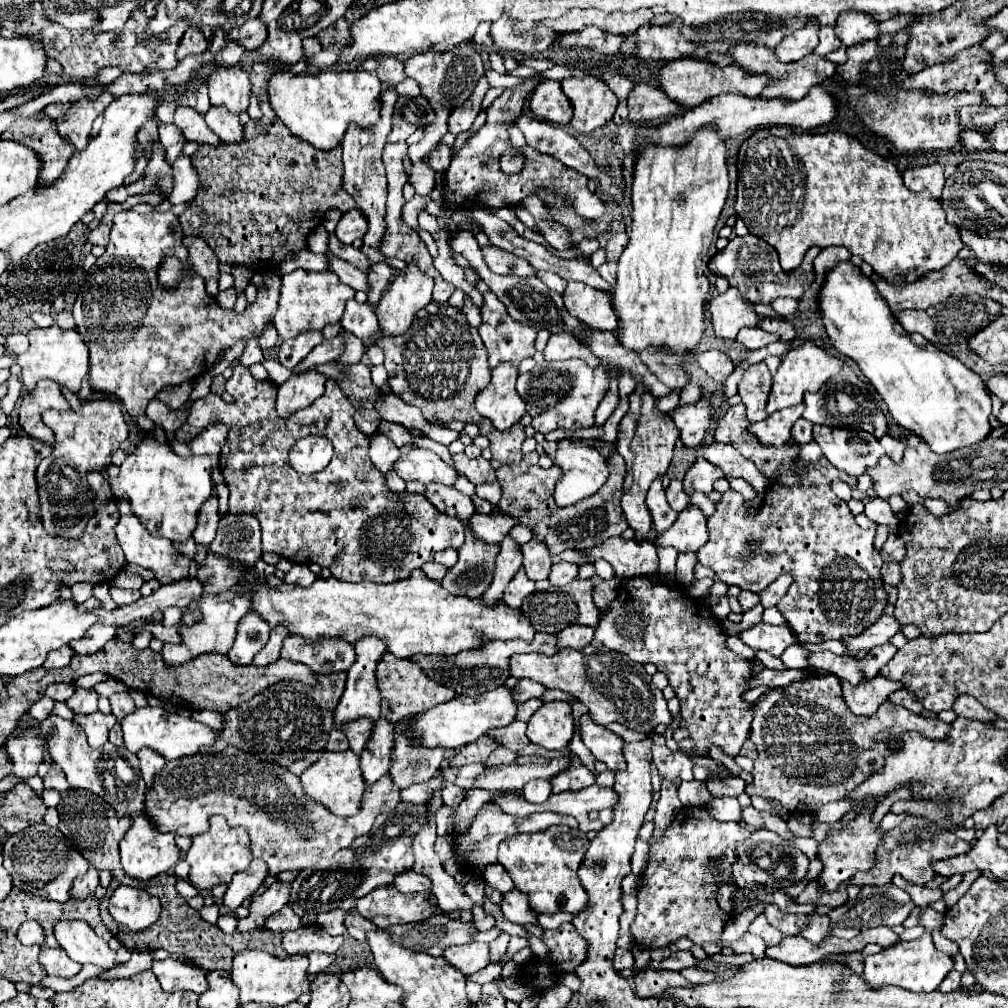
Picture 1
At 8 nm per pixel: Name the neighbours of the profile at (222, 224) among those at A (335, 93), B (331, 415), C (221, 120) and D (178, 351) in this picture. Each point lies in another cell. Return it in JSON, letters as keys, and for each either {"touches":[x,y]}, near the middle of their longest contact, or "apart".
{"A":{"touches":[301,139]},"B":"apart","C":{"touches":[239,143]},"D":{"touches":[181,227]}}

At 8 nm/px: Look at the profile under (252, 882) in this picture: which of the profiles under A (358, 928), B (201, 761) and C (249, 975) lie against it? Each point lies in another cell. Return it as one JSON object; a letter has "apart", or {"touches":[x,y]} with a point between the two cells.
{"A":"apart","B":{"touches":[263,862]},"C":"apart"}

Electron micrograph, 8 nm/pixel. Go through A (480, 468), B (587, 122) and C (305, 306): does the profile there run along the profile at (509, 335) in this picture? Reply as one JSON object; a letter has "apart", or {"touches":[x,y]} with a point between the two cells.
{"A":"apart","B":"apart","C":"apart"}

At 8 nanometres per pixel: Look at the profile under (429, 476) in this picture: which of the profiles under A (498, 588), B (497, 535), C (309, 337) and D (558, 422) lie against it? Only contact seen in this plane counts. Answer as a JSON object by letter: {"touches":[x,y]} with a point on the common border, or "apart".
{"A":"apart","B":"apart","C":"apart","D":"apart"}

